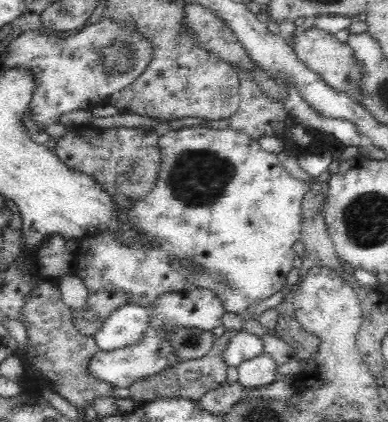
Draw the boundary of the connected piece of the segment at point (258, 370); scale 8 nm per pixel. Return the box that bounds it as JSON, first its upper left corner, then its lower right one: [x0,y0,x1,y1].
[238,351,283,389]

